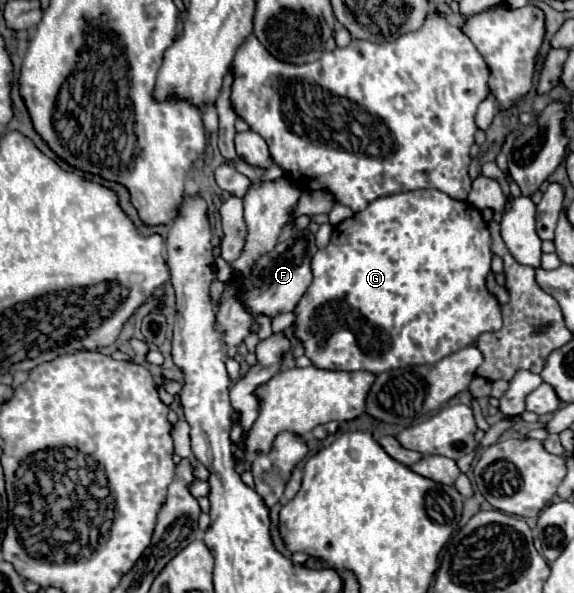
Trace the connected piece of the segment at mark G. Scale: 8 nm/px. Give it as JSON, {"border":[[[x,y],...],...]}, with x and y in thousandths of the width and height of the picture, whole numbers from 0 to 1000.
{"border":[[[726,319],[726,322],[671,329],[643,342],[639,352],[584,379],[570,417],[552,420],[552,427],[545,430],[542,437],[545,474],[510,521],[514,528],[510,565],[517,575],[524,575],[531,589],[531,602],[542,609],[542,616],[556,622],[570,622],[570,626],[639,626],[639,629],[657,632],[667,626],[713,619],[713,616],[754,616],[768,609],[775,599],[786,599],[789,592],[824,582],[838,562],[862,562],[873,555],[873,514],[866,501],[848,487],[848,464],[855,457],[855,437],[859,437],[859,423],[855,423],[855,396],[852,396],[848,376],[838,356],[824,349],[817,339],[786,336],[782,329],[761,319]]]}

